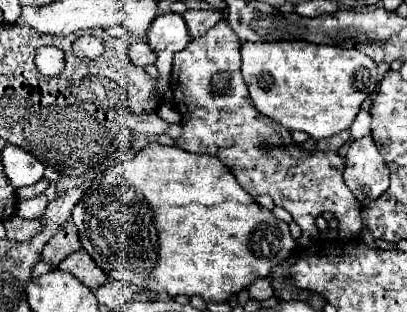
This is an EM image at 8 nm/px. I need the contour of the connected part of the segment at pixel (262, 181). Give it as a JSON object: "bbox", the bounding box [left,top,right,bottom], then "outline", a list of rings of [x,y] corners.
{"bbox":[173,22,363,247],"outline":[[[219,22],[173,56],[173,108],[181,114],[183,126],[183,134],[175,144],[187,152],[217,156],[253,198],[269,194],[301,228],[297,245],[307,247],[319,240],[315,218],[323,212],[331,212],[337,218],[341,239],[355,238],[355,234],[363,230],[359,218],[361,206],[343,180],[345,160],[339,152],[307,152],[293,142],[287,128],[253,108],[247,84],[241,76],[239,48],[241,42],[229,24]]]}

